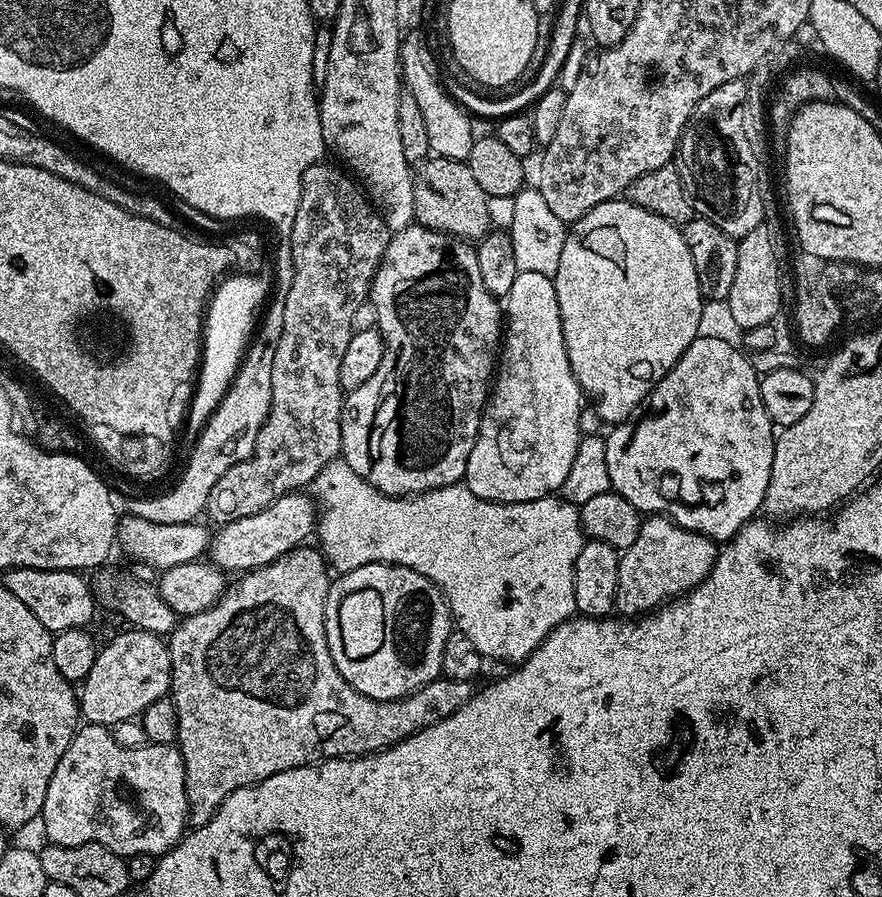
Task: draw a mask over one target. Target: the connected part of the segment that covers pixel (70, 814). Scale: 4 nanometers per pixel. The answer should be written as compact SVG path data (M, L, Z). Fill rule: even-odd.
M85 723L77 727L76 737L66 746L50 786L42 813L47 843L58 846L105 844L119 856L150 854L157 858L169 852L185 835L188 818L186 774L179 747L170 744L141 743L141 748L127 748L112 737L113 729L102 724Z

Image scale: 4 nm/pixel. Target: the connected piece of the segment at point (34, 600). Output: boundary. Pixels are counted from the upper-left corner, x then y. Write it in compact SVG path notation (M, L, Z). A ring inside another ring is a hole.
M9 568L3 573L2 583L14 598L18 598L46 626L50 633L75 628L88 628L92 615L98 612L98 605L93 597L87 579L83 580L79 571L38 570L37 568Z

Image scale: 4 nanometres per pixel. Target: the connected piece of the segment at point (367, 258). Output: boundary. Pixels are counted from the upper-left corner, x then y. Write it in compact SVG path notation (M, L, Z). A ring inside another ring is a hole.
M321 162L311 164L302 174L302 186L300 187L300 201L298 210L294 214L294 226L292 227L292 248L293 248L293 266L294 278L290 285L289 293L285 300L285 314L283 315L282 338L278 341L278 350L275 351L274 370L271 371L271 393L270 406L266 410L260 429L256 434L256 443L253 446L251 456L244 461L239 461L231 465L218 482L214 483L214 488L210 490L209 505L215 506L216 512L225 521L246 518L250 514L258 514L258 510L269 508L276 501L277 496L285 496L288 492L295 492L303 489L303 484L311 485L316 479L316 475L330 461L337 459L341 455L340 443L342 442L342 406L346 395L344 387L340 384L340 371L342 370L342 356L346 354L346 346L350 346L350 338L354 331L352 323L356 320L356 315L360 312L360 307L366 304L372 290L372 279L380 265L380 259L386 254L386 246L390 239L390 231L386 222L380 216L376 206L370 201L364 189L343 167Z

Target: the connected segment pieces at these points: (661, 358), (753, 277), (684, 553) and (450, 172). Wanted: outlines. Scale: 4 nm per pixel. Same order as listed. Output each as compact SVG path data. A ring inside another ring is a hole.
M627 198L602 202L568 228L568 237L562 246L562 259L558 261L554 283L558 294L558 310L562 318L566 354L570 358L572 372L580 383L581 393L585 397L600 396L600 401L596 404L596 412L608 423L608 426L625 423L631 417L628 415L639 404L641 407L647 401L648 397L652 395L653 387L676 365L678 358L682 358L682 354L690 346L690 342L694 342L702 332L700 319L704 316L706 301L698 286L698 270L694 270L694 258L690 258L690 246L686 246L683 231L666 218L637 204L631 204Z
M762 223L738 240L738 267L734 283L730 285L726 307L729 318L740 330L771 324L780 312L780 256L776 253L772 232L768 224Z
M667 516L641 519L638 538L620 558L615 611L624 618L639 618L691 592L710 574L717 551L717 541L678 526Z
M430 158L426 163L419 165L414 179L415 223L421 224L423 228L433 228L451 236L458 236L460 239L469 242L479 242L483 236L488 235L493 227L492 212L488 209L490 197L484 193L482 186L478 186L478 182L474 179L474 174L470 174L465 161Z

